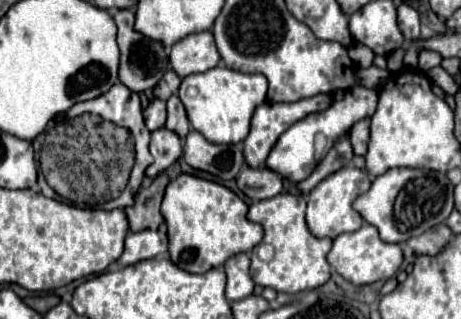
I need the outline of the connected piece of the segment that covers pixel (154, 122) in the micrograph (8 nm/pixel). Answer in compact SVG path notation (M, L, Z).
M154 98L154 100L148 104L148 108L144 110L144 120L146 120L146 126L148 126L150 132L162 128L164 122L166 122L166 102Z

